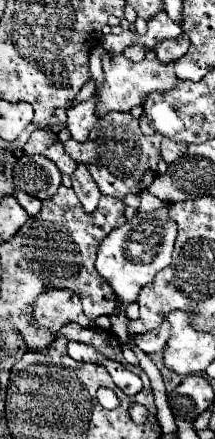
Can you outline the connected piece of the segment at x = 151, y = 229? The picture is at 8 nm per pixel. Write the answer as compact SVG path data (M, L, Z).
M164 203L160 209L152 211L150 215L134 215L130 221L124 223L128 231L124 231L124 227L118 227L104 239L104 243L100 243L96 269L104 279L108 279L110 287L118 295L118 309L110 319L112 319L112 331L118 335L122 343L128 343L128 317L122 311L124 305L136 301L140 289L144 285L150 285L156 273L168 267L172 261L170 257L172 257L172 247L178 235L178 227L170 219L168 209L170 209L170 203Z

